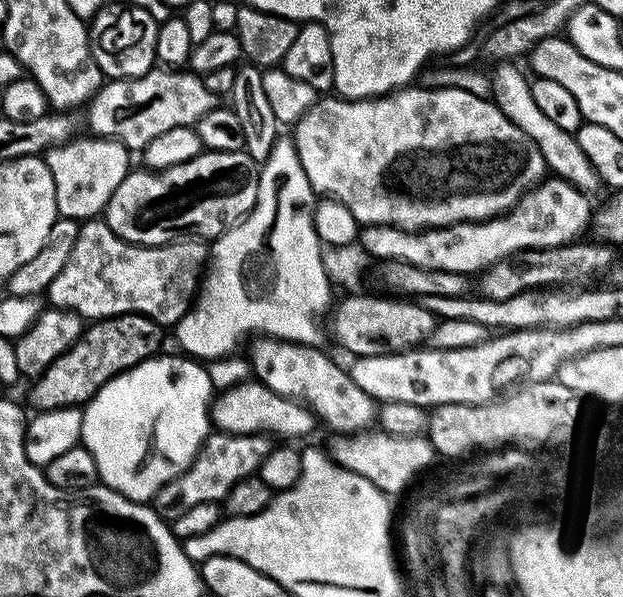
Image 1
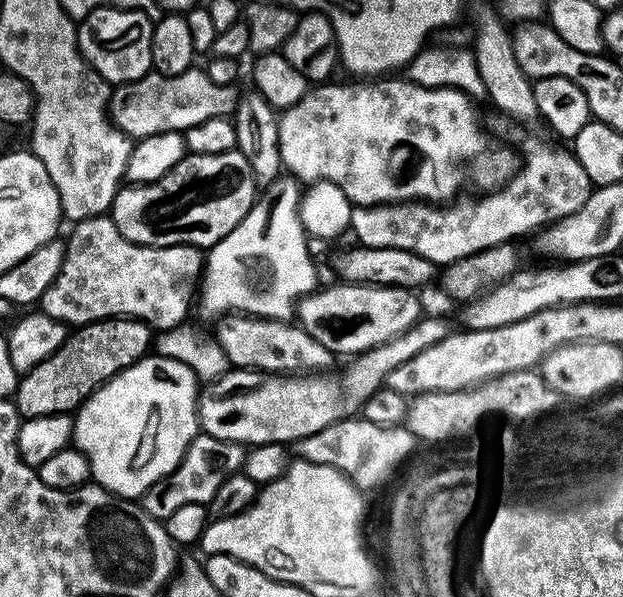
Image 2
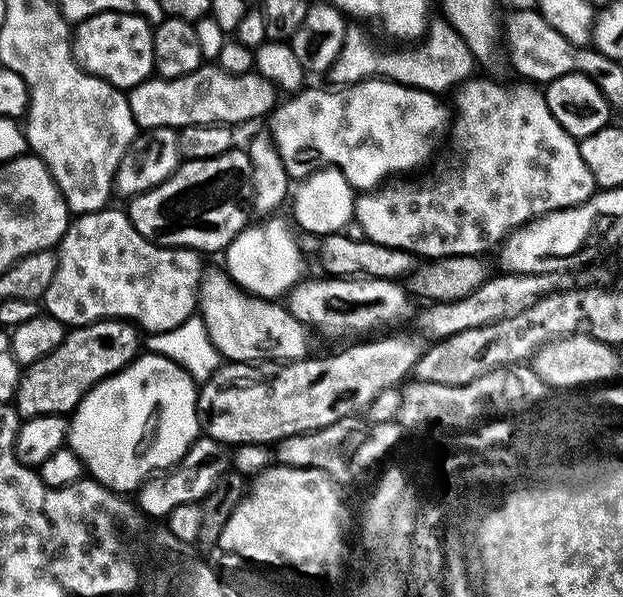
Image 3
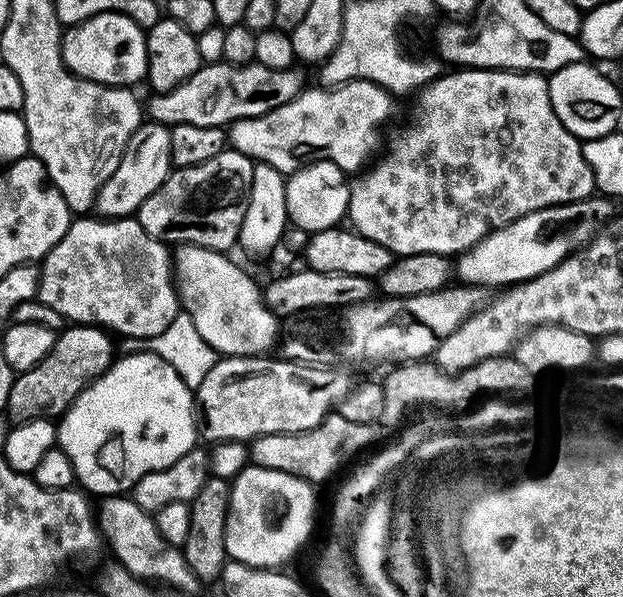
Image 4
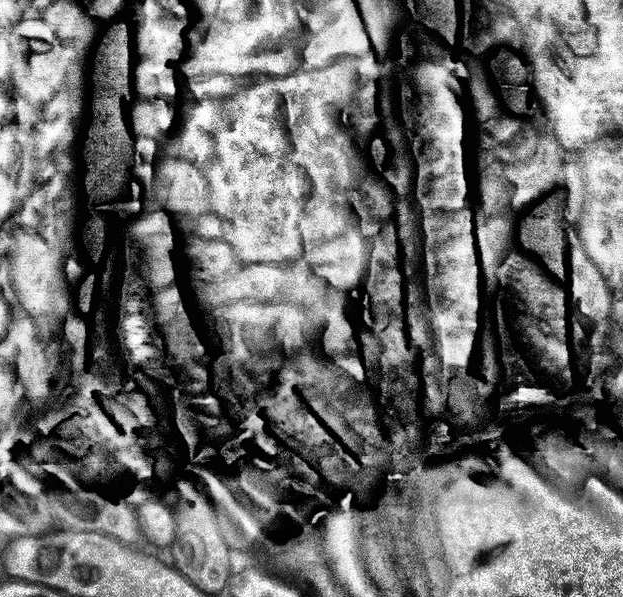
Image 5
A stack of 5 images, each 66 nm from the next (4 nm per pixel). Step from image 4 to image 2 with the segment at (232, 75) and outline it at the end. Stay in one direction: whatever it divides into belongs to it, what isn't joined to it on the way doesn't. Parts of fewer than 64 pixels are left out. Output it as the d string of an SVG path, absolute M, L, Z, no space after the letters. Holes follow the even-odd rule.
M193 66L187 72L177 76L149 74L143 76L141 80L136 80L133 84L123 85L110 108L110 115L116 127L127 132L129 137L147 138L159 132L183 133L190 126L201 124L210 118L227 117L232 114L228 112L232 112L236 108L236 88L219 85L208 76L207 71L200 69L199 72L198 69L199 67Z

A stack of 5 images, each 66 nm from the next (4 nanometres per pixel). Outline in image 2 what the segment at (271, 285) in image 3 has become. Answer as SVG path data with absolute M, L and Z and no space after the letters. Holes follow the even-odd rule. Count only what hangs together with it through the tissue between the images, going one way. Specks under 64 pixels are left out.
M282 179L276 180L278 182L273 186L272 193L265 200L263 197L262 203L257 202L239 226L207 249L202 283L198 288L198 308L200 304L200 312L206 319L219 321L229 314L265 316L270 320L285 322L293 319L293 305L291 308L288 304L268 304L263 308L262 305L255 304L256 296L248 285L248 268L252 271L252 280L256 284L263 282L264 268L268 272L276 272L277 282L289 284L296 298L305 295L306 288L303 288L303 284L315 282L316 268L308 253L310 240L300 223L302 188L295 179Z

